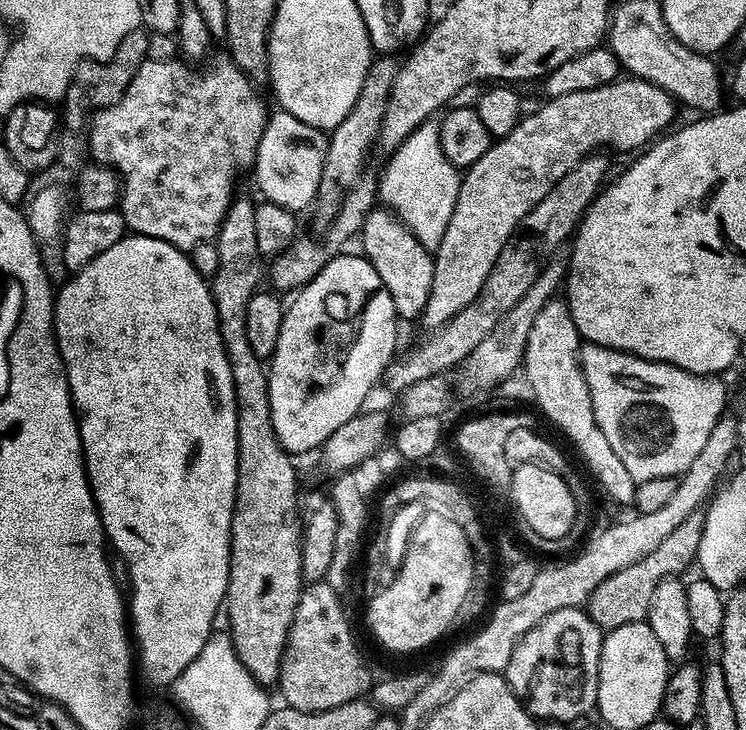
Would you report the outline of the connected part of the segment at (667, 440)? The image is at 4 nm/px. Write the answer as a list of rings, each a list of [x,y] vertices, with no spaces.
[[[587,342],[580,345],[580,365],[590,390],[594,418],[602,434],[606,434],[606,442],[610,442],[614,454],[622,458],[622,466],[626,466],[638,482],[663,476],[679,477],[690,462],[694,462],[706,438],[710,438],[714,426],[725,415],[724,384],[720,381],[723,379],[716,376],[699,376],[673,364],[638,358],[631,352],[619,352]]]

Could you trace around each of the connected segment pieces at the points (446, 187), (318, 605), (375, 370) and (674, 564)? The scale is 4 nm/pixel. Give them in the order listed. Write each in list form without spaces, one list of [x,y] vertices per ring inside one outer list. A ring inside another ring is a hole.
[[[430,119],[422,126],[418,126],[418,130],[414,130],[414,134],[410,134],[406,142],[402,142],[402,146],[398,146],[387,160],[384,177],[381,175],[378,180],[379,203],[395,212],[396,217],[412,231],[414,238],[422,242],[422,246],[435,250],[442,242],[442,234],[446,234],[446,226],[450,226],[450,214],[454,214],[454,202],[458,198],[461,178],[461,173],[449,162],[446,154],[442,154],[439,123],[435,119]]]
[[[327,582],[304,584],[300,589],[298,606],[290,622],[280,662],[278,689],[280,688],[280,696],[284,699],[281,701],[287,707],[303,712],[334,710],[334,706],[342,706],[342,702],[361,699],[373,687],[374,679],[372,680],[371,674],[368,673],[368,664],[352,637],[352,628],[348,625],[348,616],[344,613],[344,604],[340,599],[341,593],[334,591]]]
[[[344,255],[333,256],[310,283],[291,297],[292,304],[290,300],[285,307],[282,334],[278,334],[278,346],[268,368],[270,414],[274,430],[278,434],[278,442],[282,442],[290,454],[312,452],[315,448],[317,451],[327,442],[330,434],[338,430],[338,426],[359,416],[367,405],[364,403],[367,402],[372,387],[381,383],[385,370],[398,352],[398,317],[394,310],[394,298],[390,298],[390,290],[382,286],[378,270],[374,270],[374,266],[370,266],[363,255]]]
[[[703,509],[694,511],[656,550],[646,554],[646,558],[634,562],[634,566],[626,566],[626,570],[618,570],[618,574],[610,574],[606,582],[598,582],[594,594],[590,594],[586,605],[589,618],[601,630],[611,630],[618,626],[647,621],[654,590],[658,590],[661,581],[669,576],[681,575],[680,572],[695,563],[704,526],[705,511]]]

